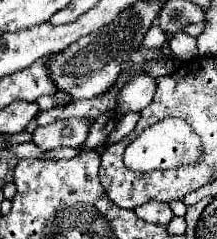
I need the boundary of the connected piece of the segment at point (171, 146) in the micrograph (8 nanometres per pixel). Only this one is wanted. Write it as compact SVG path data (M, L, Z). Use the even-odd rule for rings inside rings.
M163 119L153 127L145 129L129 147L125 149L125 165L135 171L153 171L153 169L171 169L181 167L185 163L193 163L197 155L201 155L199 139L193 135L193 129L181 119Z

